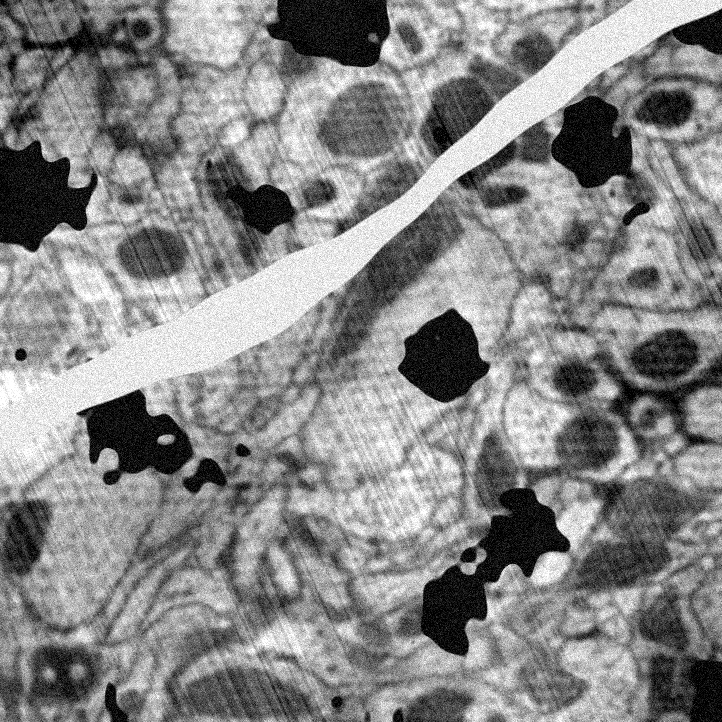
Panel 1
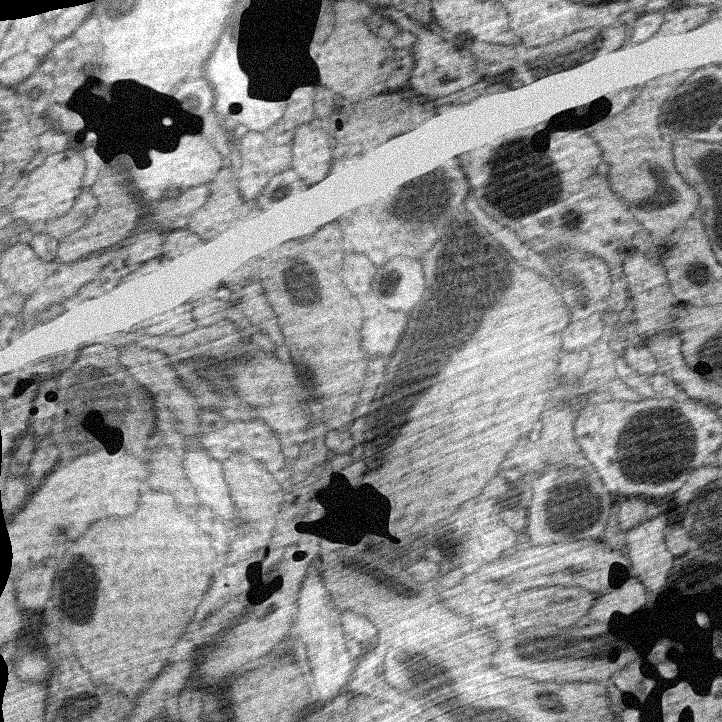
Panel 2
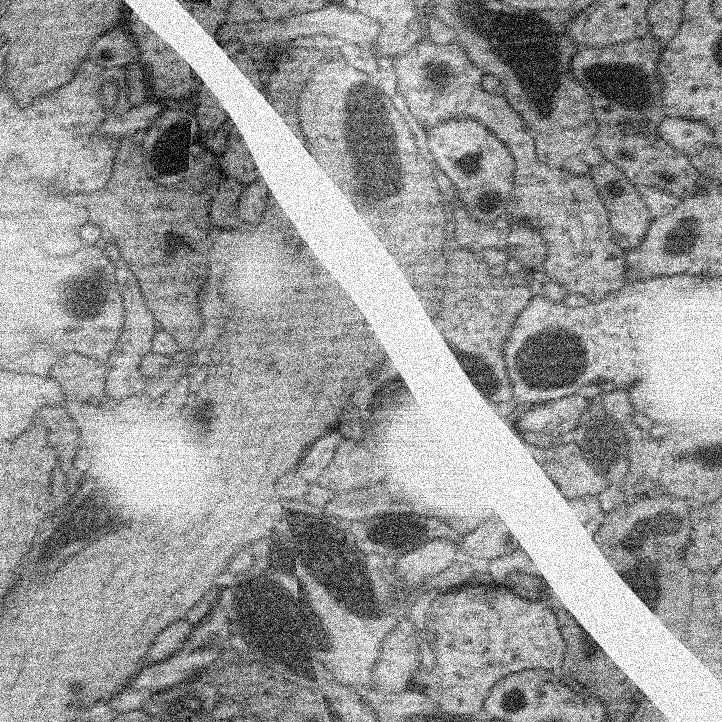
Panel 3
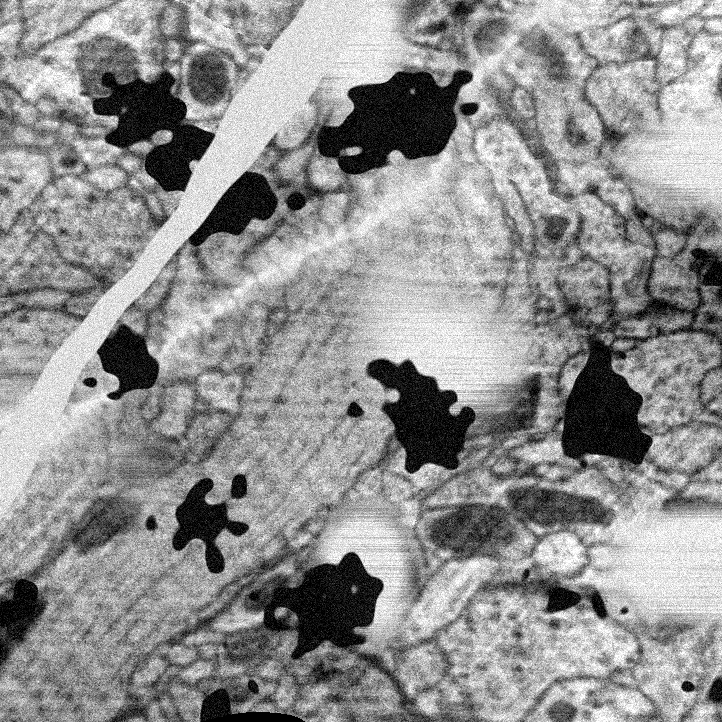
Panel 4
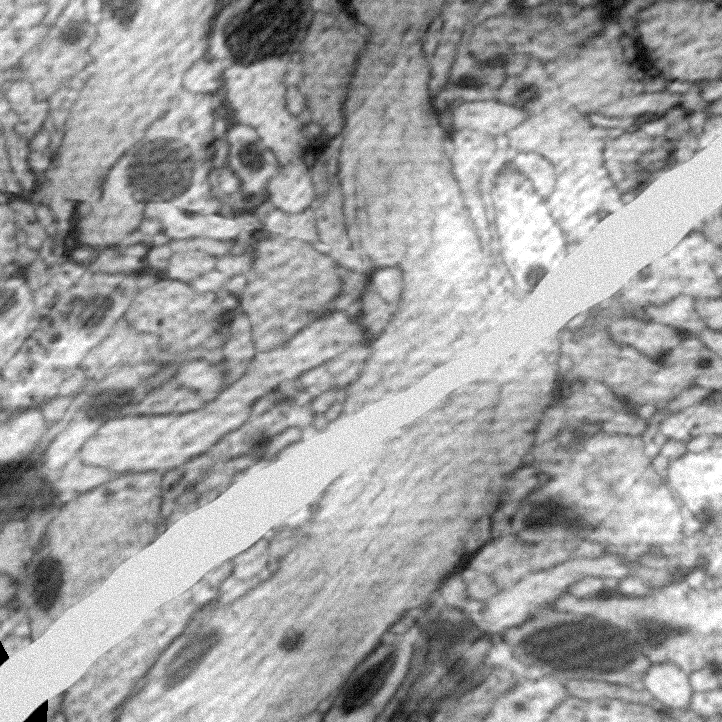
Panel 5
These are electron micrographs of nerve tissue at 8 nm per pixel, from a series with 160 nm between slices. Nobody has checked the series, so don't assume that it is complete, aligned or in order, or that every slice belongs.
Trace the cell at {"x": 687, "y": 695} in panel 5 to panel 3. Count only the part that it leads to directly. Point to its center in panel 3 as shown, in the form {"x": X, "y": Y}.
{"x": 496, "y": 536}

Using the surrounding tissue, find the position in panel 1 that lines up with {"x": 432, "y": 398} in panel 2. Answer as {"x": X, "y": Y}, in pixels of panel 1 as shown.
{"x": 367, "y": 355}

